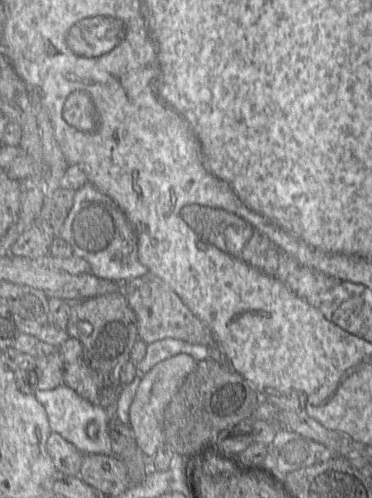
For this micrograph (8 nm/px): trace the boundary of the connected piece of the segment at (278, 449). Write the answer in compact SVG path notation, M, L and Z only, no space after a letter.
M282 428L277 430L273 442L268 446L268 454L264 459L263 469L283 478L292 471L321 463L337 456L340 455L326 446L287 428Z

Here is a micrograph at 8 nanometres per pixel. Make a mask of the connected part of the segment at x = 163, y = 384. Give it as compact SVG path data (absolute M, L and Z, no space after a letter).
M181 353L156 364L144 375L130 406L129 426L133 431L138 447L148 457L153 458L159 446L165 442L165 410L185 378L194 370L196 364L197 362L191 355Z

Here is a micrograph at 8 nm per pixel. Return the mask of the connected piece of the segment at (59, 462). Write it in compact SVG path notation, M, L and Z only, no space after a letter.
M52 432L47 441L47 450L59 473L79 476L84 454L72 443Z

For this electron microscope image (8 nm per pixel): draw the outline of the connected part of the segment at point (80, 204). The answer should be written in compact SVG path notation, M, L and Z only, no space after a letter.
M89 182L75 191L73 205L60 230L59 238L72 247L73 256L85 259L90 264L90 273L100 279L125 282L148 272L148 268L139 261L137 236L125 214L110 197Z

